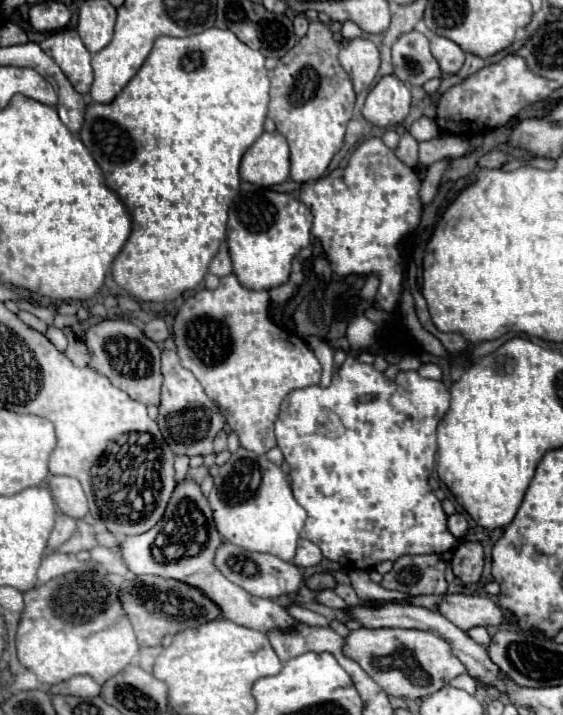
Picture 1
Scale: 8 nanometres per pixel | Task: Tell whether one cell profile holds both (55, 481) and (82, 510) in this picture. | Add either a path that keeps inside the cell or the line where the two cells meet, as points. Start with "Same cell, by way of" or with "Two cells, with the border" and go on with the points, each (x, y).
Same cell, by way of (69, 495)

